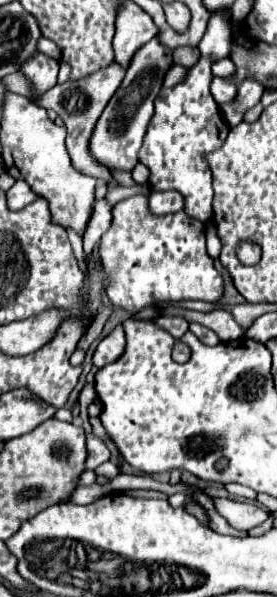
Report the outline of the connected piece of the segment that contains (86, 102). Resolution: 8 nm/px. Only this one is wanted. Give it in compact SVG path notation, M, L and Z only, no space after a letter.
M113 62L111 66L107 68L101 68L81 80L67 80L63 84L57 84L53 86L51 90L47 90L45 94L41 94L37 98L37 104L47 108L47 110L55 110L59 118L63 118L65 126L67 126L67 148L69 148L69 156L75 164L75 168L81 168L81 172L93 176L93 178L99 178L99 180L105 180L107 186L117 186L115 178L91 156L89 152L89 138L93 134L93 128L101 116L101 112L105 110L107 102L111 100L111 96L115 94L115 90L119 88L119 84L123 82L125 78L125 70Z

